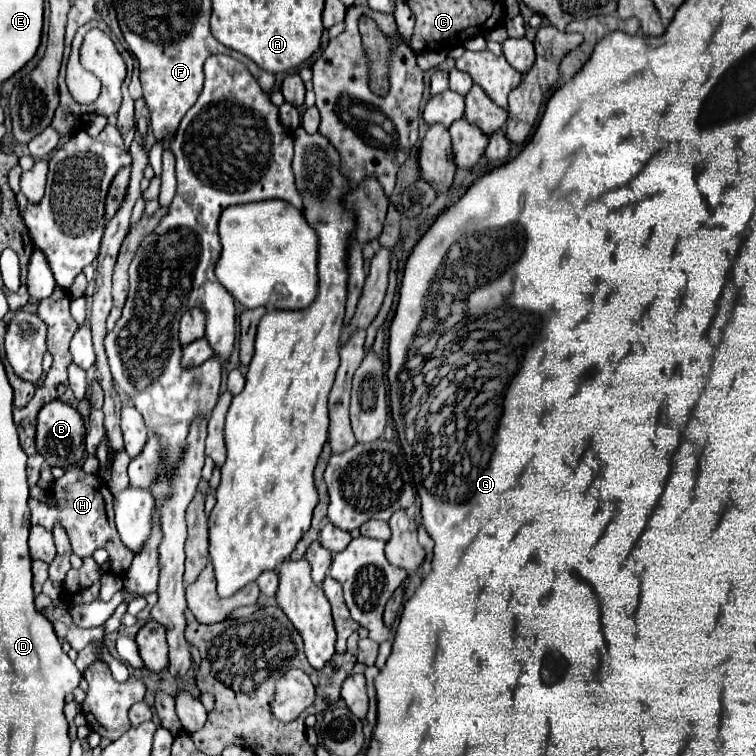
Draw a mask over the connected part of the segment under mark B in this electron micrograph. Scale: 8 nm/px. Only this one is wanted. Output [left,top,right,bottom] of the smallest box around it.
[36,399,84,467]

